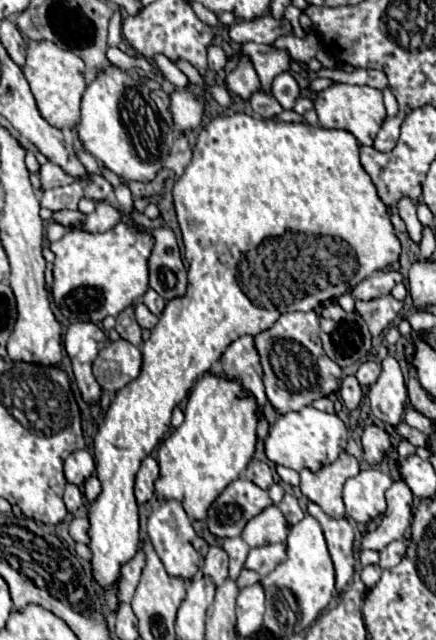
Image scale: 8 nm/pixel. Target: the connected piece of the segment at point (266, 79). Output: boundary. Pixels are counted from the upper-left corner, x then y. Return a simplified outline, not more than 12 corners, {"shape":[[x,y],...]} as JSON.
{"shape":[[244,42],[228,56],[232,72],[242,56],[252,62],[266,94],[286,72],[290,54],[268,44]]}

